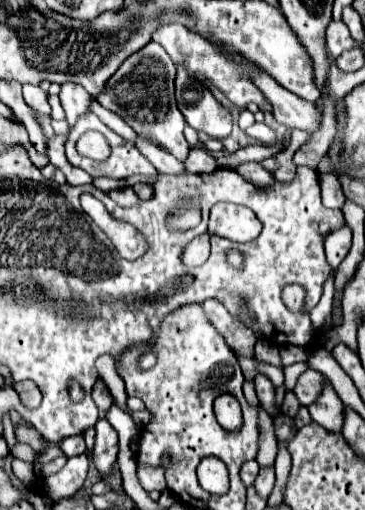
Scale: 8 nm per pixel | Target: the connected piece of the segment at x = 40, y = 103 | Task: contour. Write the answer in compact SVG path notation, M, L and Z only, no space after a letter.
M24 85L24 101L36 111L50 115L50 105L46 101L46 93L38 85Z

